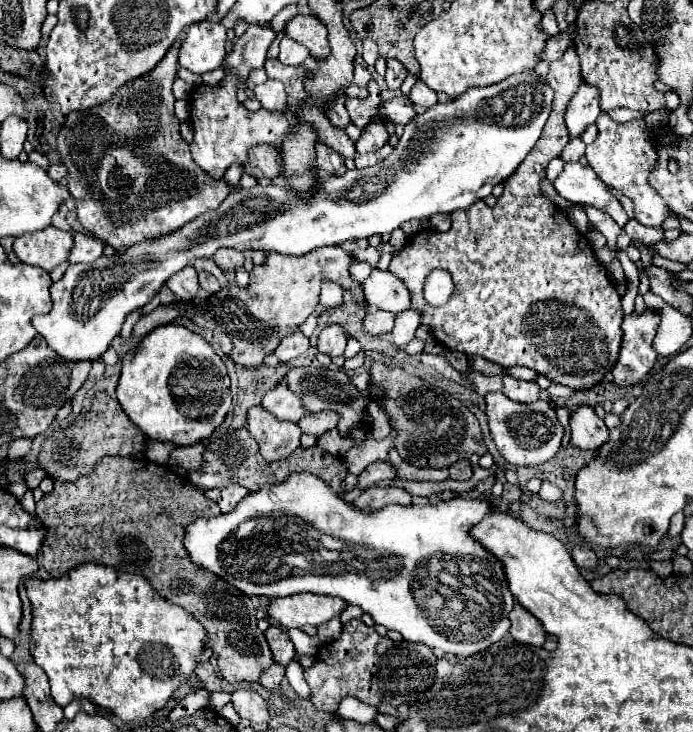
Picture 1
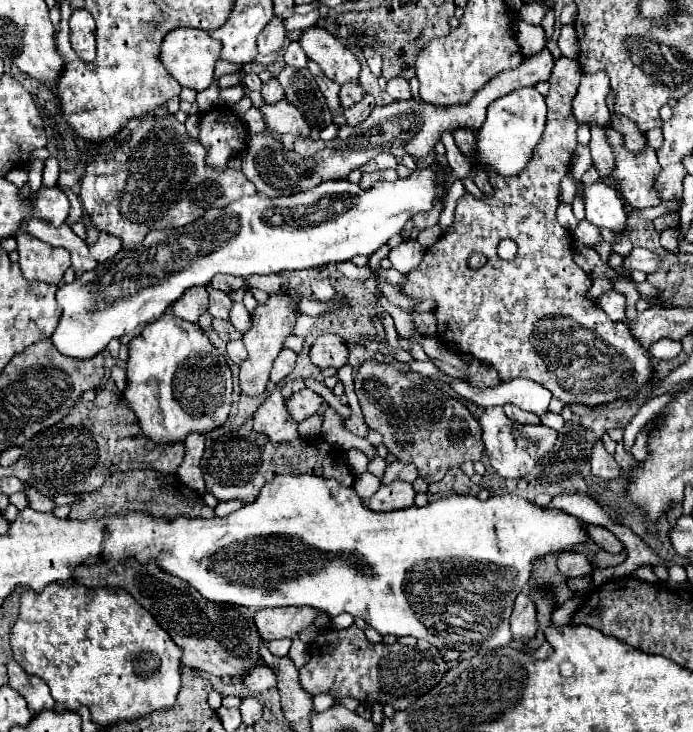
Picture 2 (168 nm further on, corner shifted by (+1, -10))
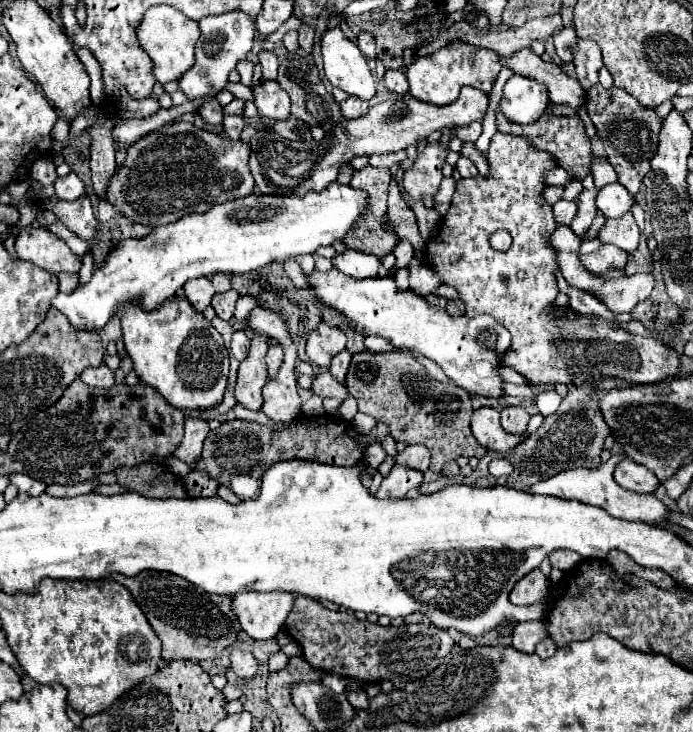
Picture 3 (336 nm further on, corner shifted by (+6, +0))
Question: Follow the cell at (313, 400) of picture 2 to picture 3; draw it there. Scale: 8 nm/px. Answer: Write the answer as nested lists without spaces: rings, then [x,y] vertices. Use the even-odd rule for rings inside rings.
[[[323,371],[319,373],[315,379],[313,379],[313,385],[311,385],[311,391],[319,397],[337,397],[337,399],[347,399],[349,393],[347,393],[347,387],[339,385],[329,371]]]

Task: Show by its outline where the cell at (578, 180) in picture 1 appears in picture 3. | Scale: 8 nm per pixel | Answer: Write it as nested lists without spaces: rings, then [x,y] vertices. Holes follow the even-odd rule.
[[[611,183],[599,189],[595,197],[595,205],[605,217],[621,217],[631,209],[633,197],[621,183]]]

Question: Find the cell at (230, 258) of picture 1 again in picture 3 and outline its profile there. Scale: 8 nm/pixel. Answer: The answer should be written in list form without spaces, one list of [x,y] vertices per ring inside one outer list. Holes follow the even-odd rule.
[[[215,273],[211,277],[211,281],[213,281],[213,287],[215,287],[217,293],[223,293],[223,291],[229,291],[231,289],[231,277],[225,275],[225,273]]]

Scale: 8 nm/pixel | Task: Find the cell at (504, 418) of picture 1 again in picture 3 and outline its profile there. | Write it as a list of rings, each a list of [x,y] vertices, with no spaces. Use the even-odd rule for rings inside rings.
[[[495,407],[475,409],[471,417],[471,431],[483,447],[503,455],[509,455],[517,445],[521,445],[527,439],[527,433],[507,433],[499,423],[499,409]]]

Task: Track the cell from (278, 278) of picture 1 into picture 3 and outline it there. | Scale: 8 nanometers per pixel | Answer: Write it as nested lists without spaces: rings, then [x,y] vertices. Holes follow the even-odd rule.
[[[255,331],[251,349],[239,365],[235,385],[235,397],[247,409],[261,409],[263,403],[261,387],[267,381],[267,363],[265,363],[267,351],[269,351],[269,337],[261,331]]]

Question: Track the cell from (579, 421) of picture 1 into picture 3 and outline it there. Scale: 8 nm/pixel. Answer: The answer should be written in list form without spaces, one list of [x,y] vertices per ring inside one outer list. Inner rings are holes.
[[[629,457],[617,463],[613,477],[621,487],[631,489],[635,493],[653,493],[653,489],[659,485],[659,481],[653,477],[653,473],[649,473],[649,469],[637,465]]]

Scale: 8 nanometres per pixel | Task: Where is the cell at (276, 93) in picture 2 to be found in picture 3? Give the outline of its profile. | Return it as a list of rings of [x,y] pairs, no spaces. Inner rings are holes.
[[[261,51],[259,53],[259,63],[261,63],[265,79],[275,79],[277,77],[279,63],[277,63],[277,57],[275,57],[273,51]]]

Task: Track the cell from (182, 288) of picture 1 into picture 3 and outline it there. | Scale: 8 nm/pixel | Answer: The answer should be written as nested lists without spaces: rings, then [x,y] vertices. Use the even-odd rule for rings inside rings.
[[[201,277],[201,281],[189,281],[183,285],[183,293],[185,297],[189,299],[189,303],[197,309],[197,311],[203,311],[209,303],[211,303],[211,297],[215,293],[211,281],[207,277]]]

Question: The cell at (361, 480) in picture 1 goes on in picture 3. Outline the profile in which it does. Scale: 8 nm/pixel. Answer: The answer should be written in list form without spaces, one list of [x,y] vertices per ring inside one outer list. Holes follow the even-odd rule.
[[[411,445],[407,447],[405,451],[397,453],[395,457],[395,465],[405,465],[405,467],[411,467],[411,469],[417,469],[421,473],[425,473],[429,469],[429,451],[421,445]]]

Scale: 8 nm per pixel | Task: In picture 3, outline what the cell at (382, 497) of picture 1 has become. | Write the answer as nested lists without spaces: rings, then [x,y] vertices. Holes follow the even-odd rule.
[[[395,465],[389,471],[389,475],[383,479],[375,497],[377,499],[399,499],[399,497],[405,497],[409,489],[419,487],[421,483],[423,483],[423,475],[419,471]]]

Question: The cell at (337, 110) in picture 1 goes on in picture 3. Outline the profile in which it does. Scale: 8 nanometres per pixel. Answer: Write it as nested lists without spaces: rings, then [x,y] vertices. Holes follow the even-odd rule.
[[[307,23],[299,29],[299,45],[301,45],[301,49],[303,49],[305,53],[313,55],[313,47],[315,47],[315,29],[313,29],[311,25],[307,25]]]

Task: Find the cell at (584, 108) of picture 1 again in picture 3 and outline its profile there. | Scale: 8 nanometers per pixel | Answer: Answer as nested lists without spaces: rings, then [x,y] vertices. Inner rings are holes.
[[[577,39],[575,47],[575,71],[577,71],[577,81],[581,87],[587,91],[599,81],[599,69],[603,67],[603,57],[601,49],[595,45],[595,41],[581,41]]]

